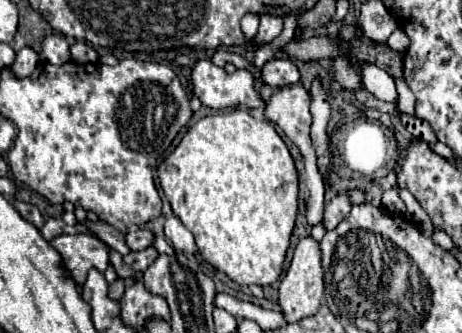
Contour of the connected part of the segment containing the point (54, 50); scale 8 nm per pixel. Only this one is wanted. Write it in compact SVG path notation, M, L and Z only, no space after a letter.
M50 35L42 41L42 51L40 51L40 59L52 63L52 65L62 65L70 61L70 49L68 43L64 41L64 37L60 35Z

